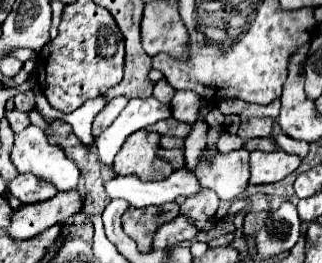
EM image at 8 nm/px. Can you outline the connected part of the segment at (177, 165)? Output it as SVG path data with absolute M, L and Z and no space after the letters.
M159 149L157 151L157 157L167 161L173 169L181 169L181 161L183 161L183 151L165 151L165 149Z

